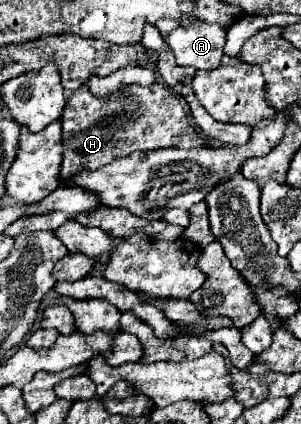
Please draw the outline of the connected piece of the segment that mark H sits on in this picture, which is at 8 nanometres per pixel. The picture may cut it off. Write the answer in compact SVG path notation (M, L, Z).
M152 83L150 87L130 87L126 95L120 97L94 97L82 85L72 93L68 105L62 113L62 167L60 177L66 179L82 169L96 171L102 165L118 157L126 157L132 151L148 151L160 147L202 147L200 131L190 125L186 111L182 109L176 95L172 95L166 85Z

